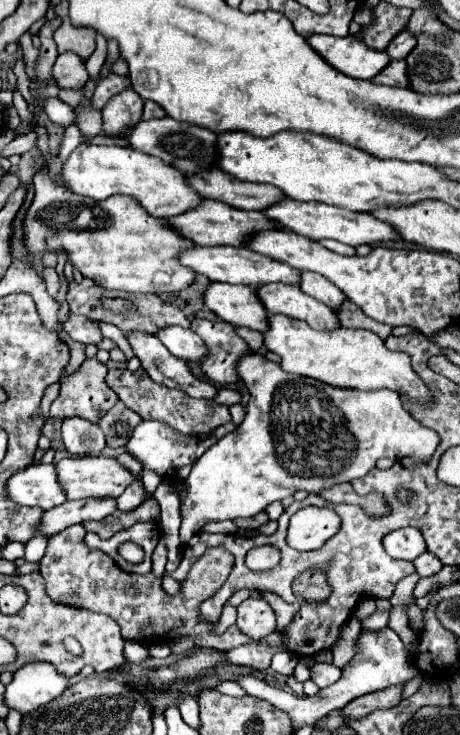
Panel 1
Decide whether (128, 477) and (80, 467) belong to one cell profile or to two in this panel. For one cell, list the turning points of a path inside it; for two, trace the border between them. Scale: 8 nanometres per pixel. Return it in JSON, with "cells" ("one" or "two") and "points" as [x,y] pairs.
{"cells":"one","points":[[98,473]]}

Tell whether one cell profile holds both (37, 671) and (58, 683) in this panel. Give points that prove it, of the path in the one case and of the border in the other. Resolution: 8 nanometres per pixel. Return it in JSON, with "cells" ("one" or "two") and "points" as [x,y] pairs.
{"cells":"one","points":[[48,679]]}

